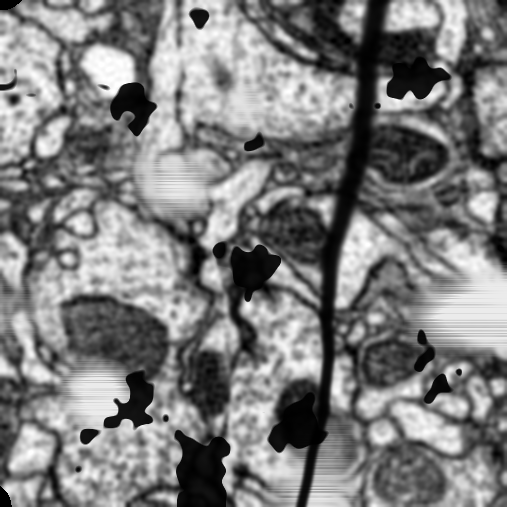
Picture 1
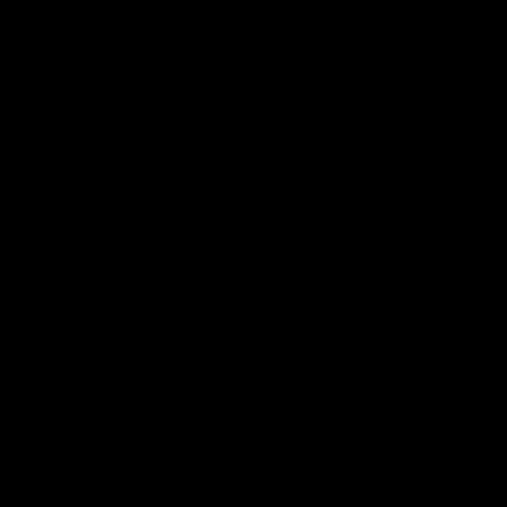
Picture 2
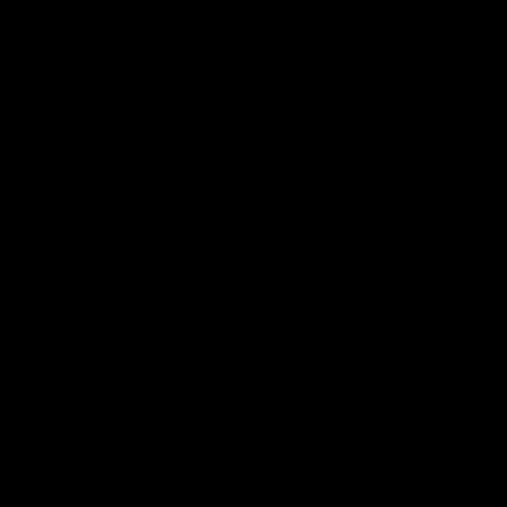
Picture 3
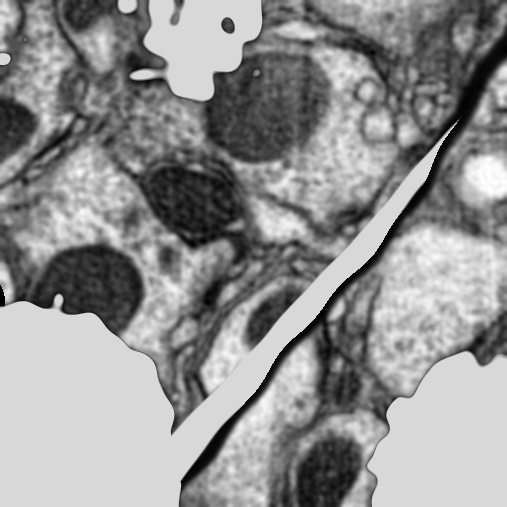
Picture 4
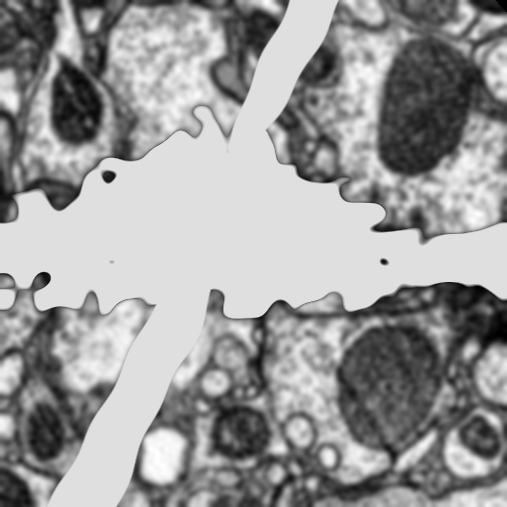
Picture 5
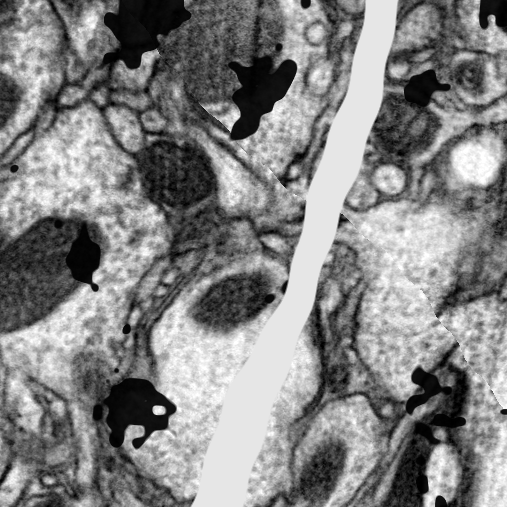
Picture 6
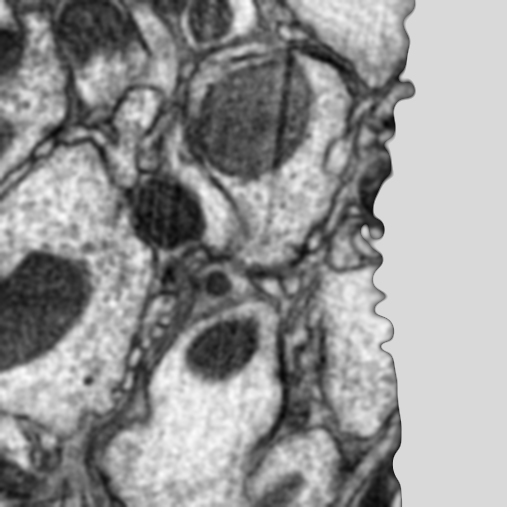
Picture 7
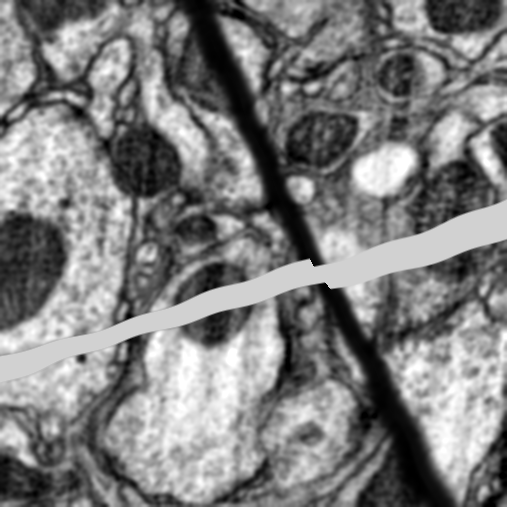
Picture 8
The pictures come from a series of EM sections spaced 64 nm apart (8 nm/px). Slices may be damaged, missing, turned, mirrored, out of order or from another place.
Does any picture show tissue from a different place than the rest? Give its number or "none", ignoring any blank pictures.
none

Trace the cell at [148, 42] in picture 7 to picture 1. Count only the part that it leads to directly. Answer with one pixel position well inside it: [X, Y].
[16, 493]

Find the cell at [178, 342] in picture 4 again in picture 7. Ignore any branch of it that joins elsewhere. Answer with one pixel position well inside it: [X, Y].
[163, 303]

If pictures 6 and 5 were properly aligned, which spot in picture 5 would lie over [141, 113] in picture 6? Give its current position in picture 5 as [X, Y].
[449, 291]

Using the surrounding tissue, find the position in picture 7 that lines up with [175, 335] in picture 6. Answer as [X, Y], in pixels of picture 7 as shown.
[175, 378]

